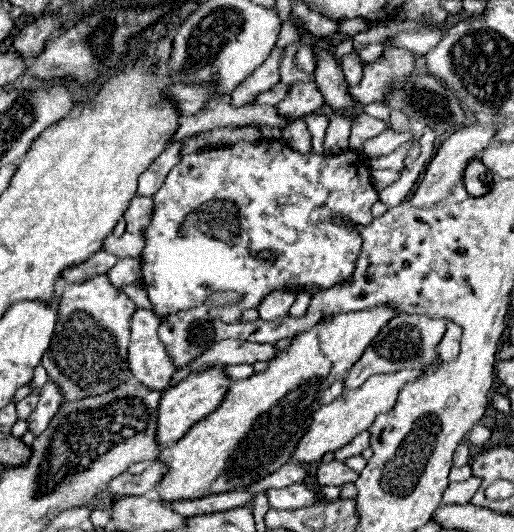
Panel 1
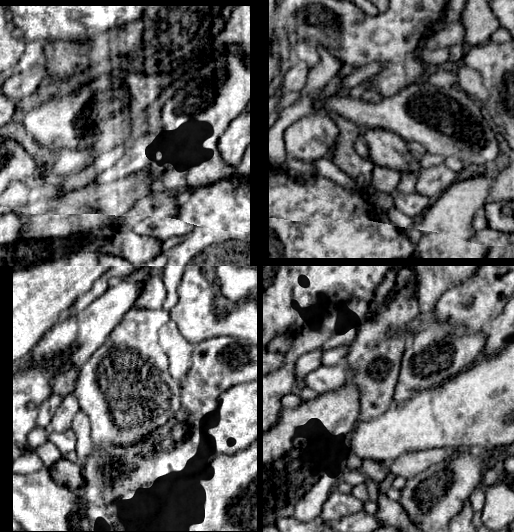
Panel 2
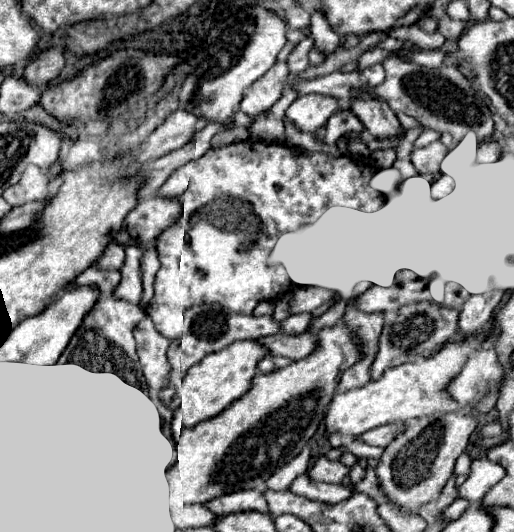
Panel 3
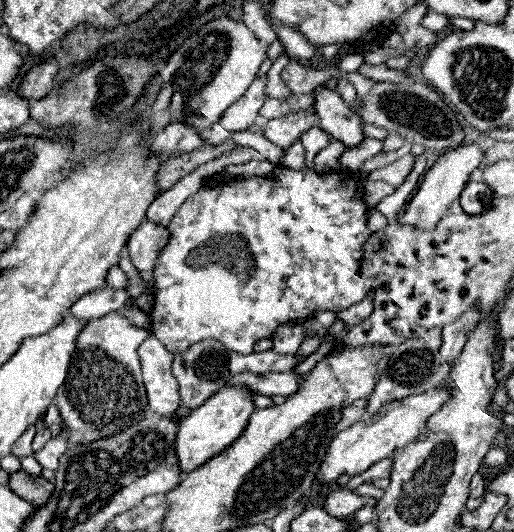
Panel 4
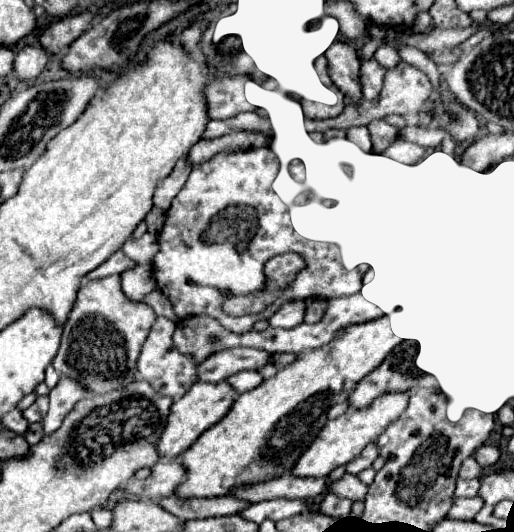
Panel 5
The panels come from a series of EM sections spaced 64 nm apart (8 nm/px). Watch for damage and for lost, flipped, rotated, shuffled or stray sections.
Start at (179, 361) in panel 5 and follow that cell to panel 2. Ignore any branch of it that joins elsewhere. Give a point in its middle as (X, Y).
(179, 351)

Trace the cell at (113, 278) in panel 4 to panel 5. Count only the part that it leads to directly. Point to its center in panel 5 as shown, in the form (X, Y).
(141, 252)

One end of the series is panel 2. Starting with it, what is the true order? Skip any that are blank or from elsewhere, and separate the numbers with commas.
2, 3, 4, 1, 5

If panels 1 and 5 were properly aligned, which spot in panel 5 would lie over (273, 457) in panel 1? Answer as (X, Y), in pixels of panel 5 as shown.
(282, 465)

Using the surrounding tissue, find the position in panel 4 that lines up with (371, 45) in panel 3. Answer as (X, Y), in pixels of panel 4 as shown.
(341, 63)

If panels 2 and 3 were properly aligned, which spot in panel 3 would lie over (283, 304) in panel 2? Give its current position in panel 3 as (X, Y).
(263, 271)

